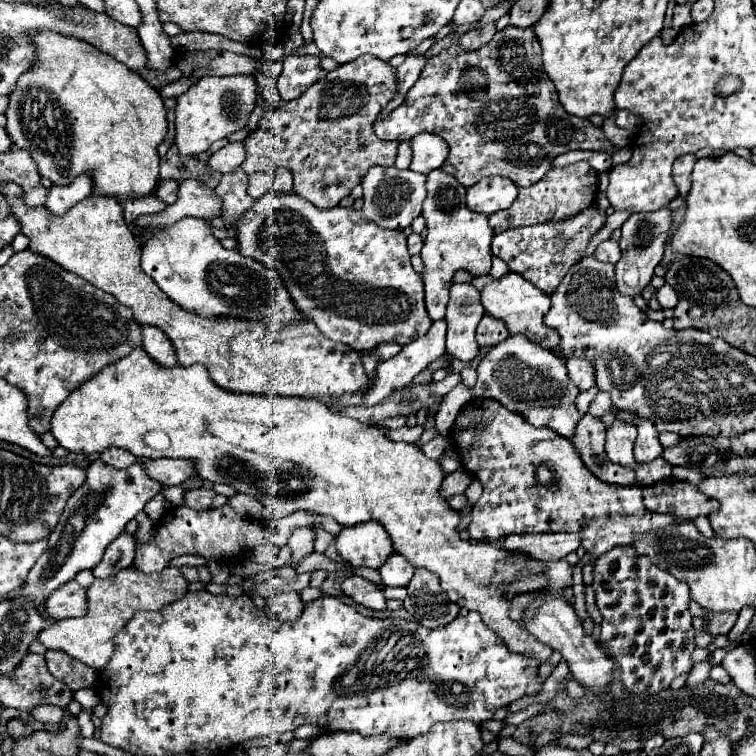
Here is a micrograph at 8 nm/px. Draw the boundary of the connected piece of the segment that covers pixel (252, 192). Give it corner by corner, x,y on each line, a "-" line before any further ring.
255,172
249,176
249,186
247,186
247,192
251,198
259,198
263,196
265,192
271,190
271,182
273,182
273,176
271,174
261,174
261,172

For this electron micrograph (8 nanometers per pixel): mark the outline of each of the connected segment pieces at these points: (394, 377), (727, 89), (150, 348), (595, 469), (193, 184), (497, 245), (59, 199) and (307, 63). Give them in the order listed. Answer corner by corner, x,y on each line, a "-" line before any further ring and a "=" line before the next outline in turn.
439,320
439,322
433,322
433,326
429,328
429,332
417,340
413,340
411,344
403,346
403,350
389,358
389,360
383,360
379,362
379,368
375,368
375,380
369,380
369,386
363,390
363,392
347,392
343,396
335,396
335,398
317,398
321,404
327,404
329,408
345,408
345,406
375,406
379,404
383,398
387,398
393,390
399,390
399,388
405,388
409,386
409,382
413,380
413,376
417,376
421,370
425,370
433,360
441,358
445,354
445,320
=
723,76
723,80
719,80
719,96
729,96
731,92
739,90
739,76
=
143,326
141,328
141,336
143,336
143,350
159,364
165,368
171,368
177,364
175,358
175,348
171,344
171,340
155,326
=
585,414
575,428
575,436
571,436
569,440
571,440
571,444
575,444
575,450
579,452
583,464
599,480
603,480
607,484
619,484
619,486
637,484
635,472
631,468
623,468
623,466
611,464
607,460
605,448
603,448
605,426
603,426
601,418
=
179,180
177,200
160,213
143,215
137,224
143,227
171,226
187,216
211,220
221,214
221,198
199,180
=
589,206
581,214
573,216
571,220
565,220
561,224
537,224
537,226
523,226
523,228
513,228
497,234
493,238
491,250
495,256
507,262
507,266
521,274
525,280
535,284
539,290
545,294
551,294
567,270
581,260
581,254
589,242
589,238
603,226
605,216
599,214
597,206
=
79,176
69,186
51,186
49,198
47,198
47,210
55,216
63,216
69,212
71,206
75,206
79,200
87,198
91,194
91,178
=
285,56
279,92
283,100
293,100
323,76
319,56

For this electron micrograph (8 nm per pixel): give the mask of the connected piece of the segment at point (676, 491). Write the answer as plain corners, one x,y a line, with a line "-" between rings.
677,478
645,486
643,498
651,512
671,512
675,518
709,516
719,506
715,500
703,496
693,484

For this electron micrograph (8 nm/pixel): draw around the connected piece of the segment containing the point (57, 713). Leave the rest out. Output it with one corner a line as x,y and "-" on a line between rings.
43,706
43,708
35,708
35,712
31,712
31,716
39,722
59,722
63,718
63,710
61,708
51,708
51,706

